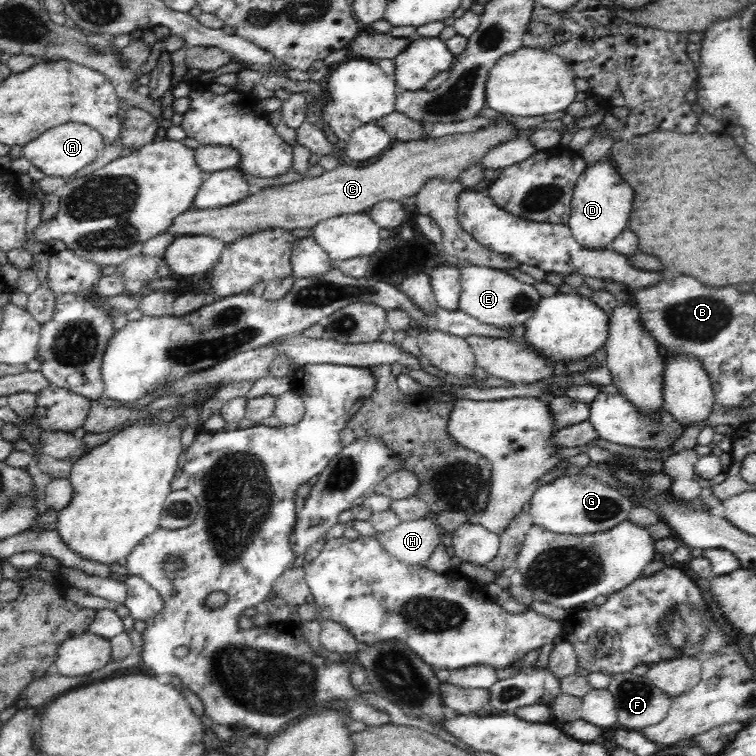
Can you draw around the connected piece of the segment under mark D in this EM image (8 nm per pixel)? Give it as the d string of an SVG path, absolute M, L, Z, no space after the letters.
M606 155L592 165L587 165L578 177L571 200L571 215L567 224L573 238L586 248L610 248L611 240L628 227L632 200L634 192L620 178L610 156Z

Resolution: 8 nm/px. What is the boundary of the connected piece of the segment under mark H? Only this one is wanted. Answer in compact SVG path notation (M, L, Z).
M431 516L402 521L392 530L374 533L388 554L408 566L426 567L428 558L441 543L441 536Z

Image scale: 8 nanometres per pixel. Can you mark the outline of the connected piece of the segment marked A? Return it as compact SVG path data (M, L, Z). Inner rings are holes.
M66 123L49 128L32 142L23 146L21 155L26 157L31 166L40 169L44 175L69 178L81 168L88 166L104 150L105 140L94 127L80 123Z

